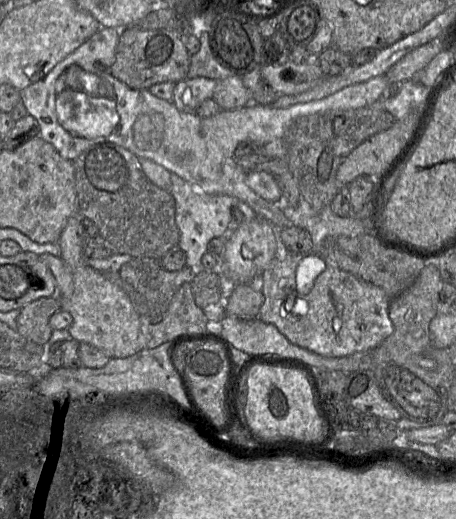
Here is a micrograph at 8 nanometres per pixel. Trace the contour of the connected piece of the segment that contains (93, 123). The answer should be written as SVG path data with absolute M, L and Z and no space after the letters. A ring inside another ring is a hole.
M101 27L76 50L60 61L44 78L20 90L21 101L24 103L27 113L33 116L39 124L40 137L52 144L59 154L69 161L75 160L83 151L97 143L110 142L121 146L138 158L149 159L169 172L177 174L195 187L197 191L207 194L228 195L245 202L258 217L268 221L276 229L291 225L288 224L284 214L283 201L281 204L271 203L249 188L245 182L246 173L238 165L234 157L236 146L243 141L253 141L256 144L265 145L274 140L283 140L288 128L299 117L338 109L357 109L370 106L386 95L390 89L390 82L387 77L380 75L364 82L346 86L319 100L295 104L286 108L250 103L242 108L221 110L214 116L203 118L196 113L180 111L173 102L155 97L148 89L131 89L112 75L111 68L115 62L120 31L121 29ZM71 65L78 65L83 70L94 73L102 80L106 80L113 88L115 99L108 98L105 95L92 96L86 92L58 92L57 85L64 80L61 75Z

